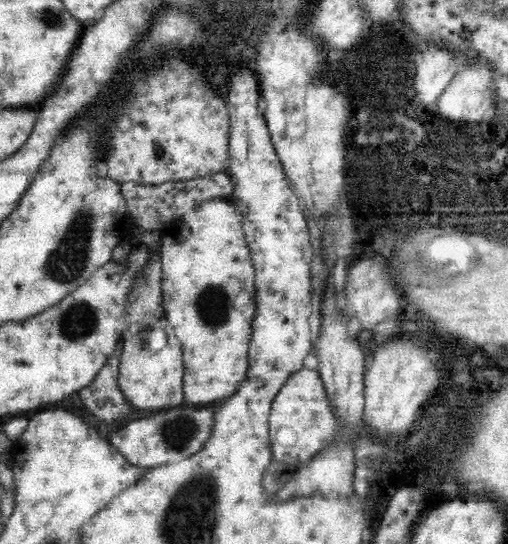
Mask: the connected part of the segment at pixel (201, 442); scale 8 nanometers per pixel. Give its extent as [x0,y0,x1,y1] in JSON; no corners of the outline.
[111,408,215,469]

